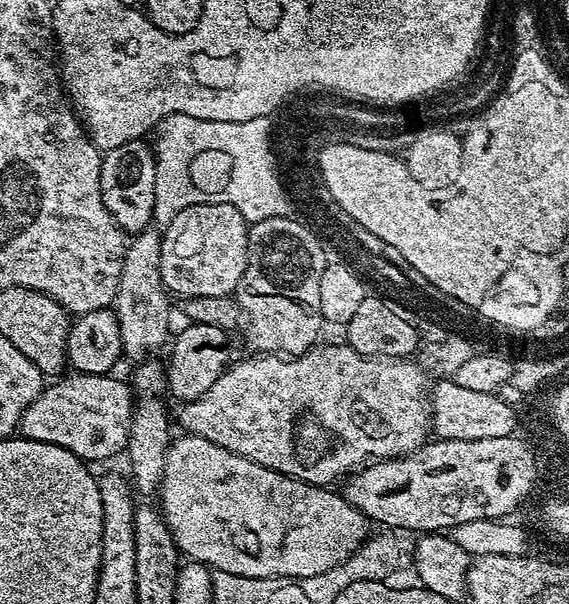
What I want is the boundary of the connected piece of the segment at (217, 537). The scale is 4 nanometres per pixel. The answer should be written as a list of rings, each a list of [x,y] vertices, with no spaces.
[[[181,434],[178,440],[176,437],[176,439],[170,443],[167,454],[165,455],[163,478],[161,479],[159,489],[159,497],[161,496],[159,511],[161,517],[165,519],[167,526],[171,530],[173,540],[177,543],[178,553],[185,555],[186,552],[187,555],[185,556],[188,557],[190,561],[203,563],[218,572],[235,574],[241,577],[242,580],[275,580],[278,578],[302,580],[303,578],[311,578],[315,574],[323,574],[327,570],[339,566],[347,558],[351,558],[351,554],[358,552],[361,545],[364,544],[371,535],[371,521],[369,521],[358,508],[350,506],[340,491],[333,491],[337,490],[329,486],[308,484],[302,480],[297,480],[294,476],[279,474],[267,466],[259,466],[255,462],[251,462],[251,458],[243,458],[231,450],[223,450],[223,446],[215,446],[215,442],[207,442],[207,438]]]

